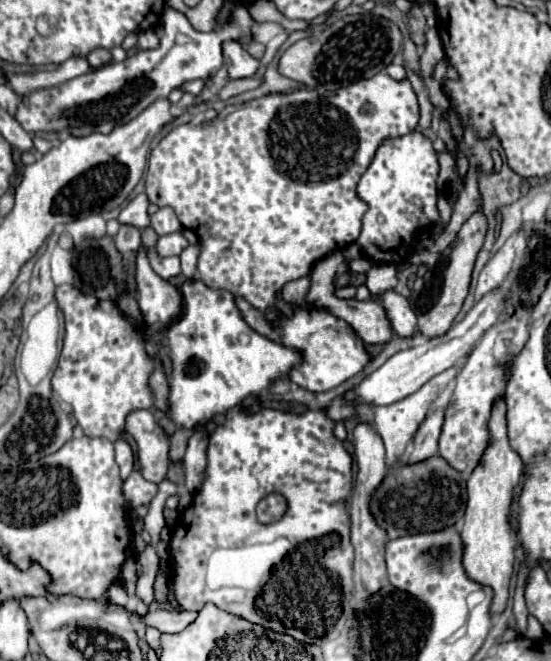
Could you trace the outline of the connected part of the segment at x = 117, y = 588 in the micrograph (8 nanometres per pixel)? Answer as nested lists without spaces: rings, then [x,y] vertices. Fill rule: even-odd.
[[[123,581],[113,583],[113,585],[109,587],[107,595],[109,595],[109,599],[111,599],[113,603],[117,603],[117,605],[127,605],[127,603],[129,603],[129,595],[127,595],[127,589],[125,589],[125,583],[123,583]]]

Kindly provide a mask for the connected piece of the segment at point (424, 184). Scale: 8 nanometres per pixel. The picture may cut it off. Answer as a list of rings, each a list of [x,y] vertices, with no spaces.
[[[409,133],[397,139],[385,141],[371,163],[371,167],[363,173],[357,193],[359,197],[369,205],[369,211],[363,217],[363,229],[357,239],[361,245],[361,251],[369,255],[373,261],[391,261],[391,255],[405,255],[409,253],[411,245],[415,243],[415,237],[421,229],[435,225],[439,221],[437,211],[437,175],[439,175],[439,163],[437,163],[437,151],[433,149],[431,141],[423,133]]]

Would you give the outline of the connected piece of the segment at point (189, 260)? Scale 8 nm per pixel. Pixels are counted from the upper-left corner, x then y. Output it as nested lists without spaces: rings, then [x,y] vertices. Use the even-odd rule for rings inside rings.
[[[189,245],[183,253],[181,253],[181,267],[183,267],[183,275],[191,281],[197,275],[197,257],[199,257],[199,245]]]

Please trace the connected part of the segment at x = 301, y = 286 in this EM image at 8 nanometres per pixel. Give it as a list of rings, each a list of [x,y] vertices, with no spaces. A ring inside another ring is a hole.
[[[303,277],[303,279],[297,279],[297,281],[291,281],[283,287],[283,293],[281,297],[291,303],[293,307],[301,307],[305,303],[305,295],[309,291],[309,285],[311,285],[311,279],[309,277]]]

